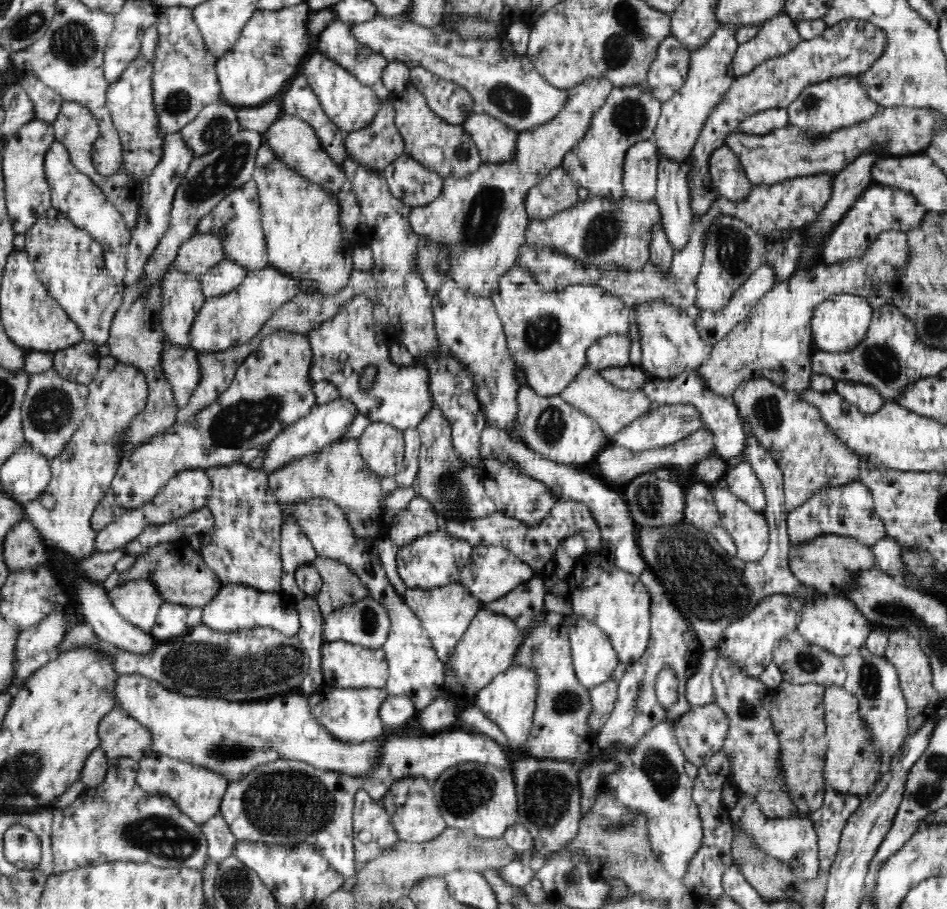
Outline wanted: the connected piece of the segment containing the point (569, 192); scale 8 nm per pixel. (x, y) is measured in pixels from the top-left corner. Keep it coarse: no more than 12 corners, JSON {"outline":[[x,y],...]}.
{"outline":[[552,169],[524,198],[528,222],[578,204],[578,186]]}

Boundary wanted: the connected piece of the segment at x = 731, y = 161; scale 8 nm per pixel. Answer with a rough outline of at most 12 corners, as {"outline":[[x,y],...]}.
{"outline":[[720,146],[708,160],[711,185],[725,200],[750,196],[740,159]]}

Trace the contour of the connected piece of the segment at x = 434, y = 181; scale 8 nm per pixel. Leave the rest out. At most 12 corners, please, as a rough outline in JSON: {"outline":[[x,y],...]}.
{"outline":[[406,152],[384,170],[390,192],[427,205],[443,179]]}

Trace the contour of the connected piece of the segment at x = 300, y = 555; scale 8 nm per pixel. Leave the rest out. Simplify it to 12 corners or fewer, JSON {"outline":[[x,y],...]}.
{"outline":[[291,518],[280,534],[281,590],[299,602],[308,595],[297,585],[296,568],[314,565],[311,541]]}

